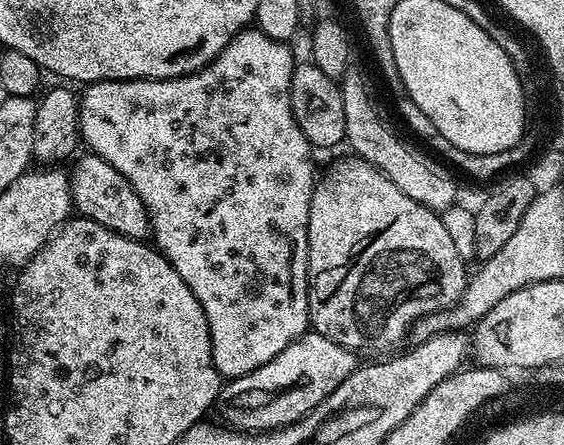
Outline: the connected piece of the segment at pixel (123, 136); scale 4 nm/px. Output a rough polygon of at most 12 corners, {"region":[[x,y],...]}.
{"region":[[289,43],[97,80],[224,378],[310,328],[312,145]]}

